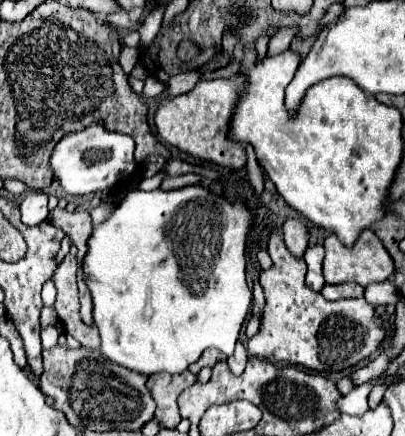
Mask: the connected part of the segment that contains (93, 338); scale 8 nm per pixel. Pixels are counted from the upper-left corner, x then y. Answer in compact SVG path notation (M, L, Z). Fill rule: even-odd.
M71 247L69 253L65 255L63 263L57 267L53 279L57 285L57 301L55 309L59 315L59 321L63 323L65 331L73 335L83 347L97 347L99 343L99 333L97 327L91 325L87 327L81 317L79 317L79 291L77 291L77 259L75 259L77 249Z

